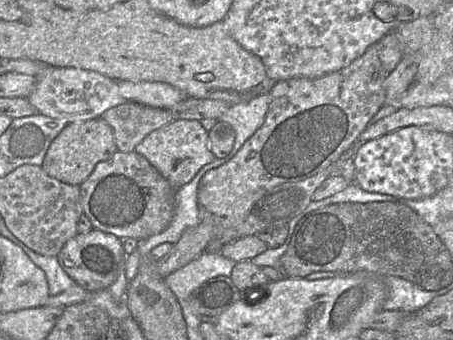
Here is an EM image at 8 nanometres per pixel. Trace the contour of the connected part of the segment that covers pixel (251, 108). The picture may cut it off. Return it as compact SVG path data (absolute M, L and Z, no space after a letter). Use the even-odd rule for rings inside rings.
M266 91L247 102L230 105L217 120L228 123L236 132L234 147L227 160L234 157L244 143L263 125L269 104L270 91Z

